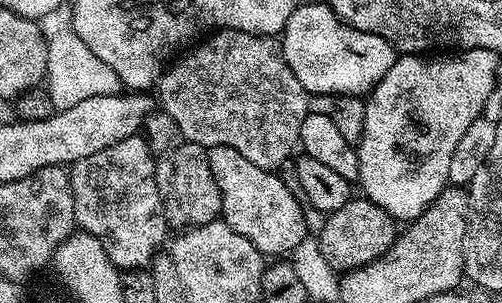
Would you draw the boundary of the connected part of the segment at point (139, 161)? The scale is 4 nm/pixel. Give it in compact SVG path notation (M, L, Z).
M136 136L121 140L93 156L85 156L69 170L78 229L84 234L92 234L105 248L111 263L127 272L152 265L153 255L160 249L158 246L162 244L163 237L167 234L167 226L169 227L169 219L155 183L156 161L156 155L152 154L146 137Z

